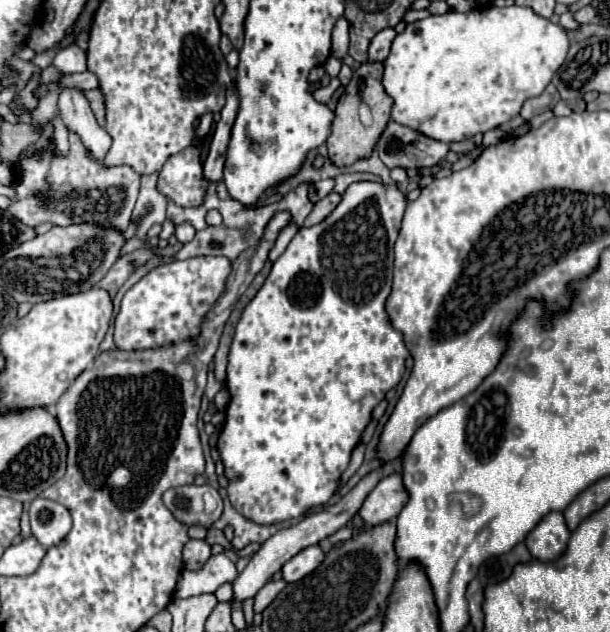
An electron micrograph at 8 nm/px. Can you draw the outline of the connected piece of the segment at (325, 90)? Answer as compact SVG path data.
M338 77L331 80L331 83L326 87L320 87L315 92L313 92L313 97L321 103L327 104L332 97L333 93L340 87L341 83Z

